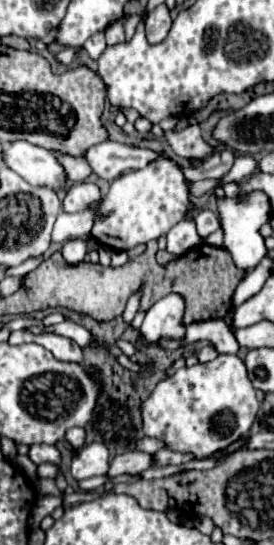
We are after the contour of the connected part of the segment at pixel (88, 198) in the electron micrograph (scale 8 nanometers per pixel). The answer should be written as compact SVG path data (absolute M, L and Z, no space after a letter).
M76 183L66 191L62 209L64 213L76 213L100 199L100 189L94 183Z

